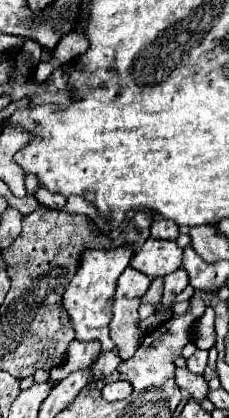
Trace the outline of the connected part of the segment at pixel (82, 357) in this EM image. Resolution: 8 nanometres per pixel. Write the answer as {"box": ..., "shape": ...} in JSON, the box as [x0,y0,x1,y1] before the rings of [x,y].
{"box":[50,340,100,380],"shape":[[[74,340],[70,344],[70,354],[68,354],[68,364],[66,368],[58,368],[50,372],[50,380],[62,380],[66,378],[66,374],[74,372],[74,370],[86,370],[88,366],[92,366],[96,362],[96,358],[100,356],[100,342],[80,342]]]}

